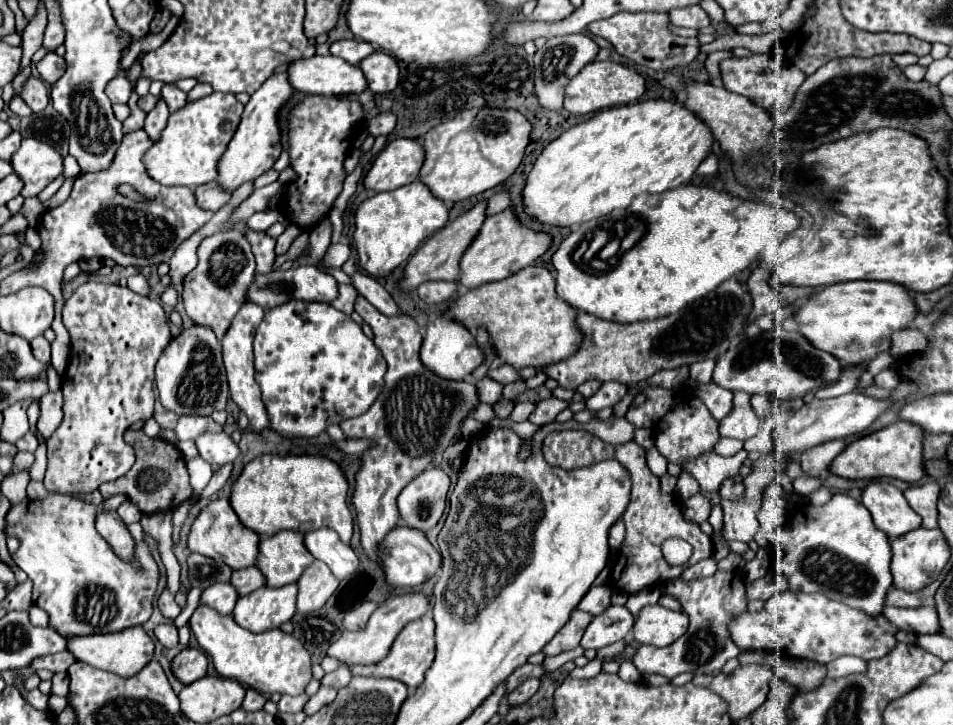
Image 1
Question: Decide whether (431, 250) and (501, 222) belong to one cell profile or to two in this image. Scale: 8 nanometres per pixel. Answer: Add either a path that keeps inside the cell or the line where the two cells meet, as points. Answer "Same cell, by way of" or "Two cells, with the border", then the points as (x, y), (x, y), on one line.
Two cells, with the border (457, 282), (461, 274), (460, 263), (462, 257), (466, 254), (468, 247), (472, 245), (480, 229), (484, 226), (486, 219), (489, 217)

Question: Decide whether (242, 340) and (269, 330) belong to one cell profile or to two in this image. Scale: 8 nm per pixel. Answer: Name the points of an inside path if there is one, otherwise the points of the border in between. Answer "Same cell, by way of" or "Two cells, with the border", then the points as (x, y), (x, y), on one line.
Two cells, with the border (265, 310), (264, 318), (255, 332), (253, 362), (255, 378), (261, 387), (262, 399), (268, 416)

